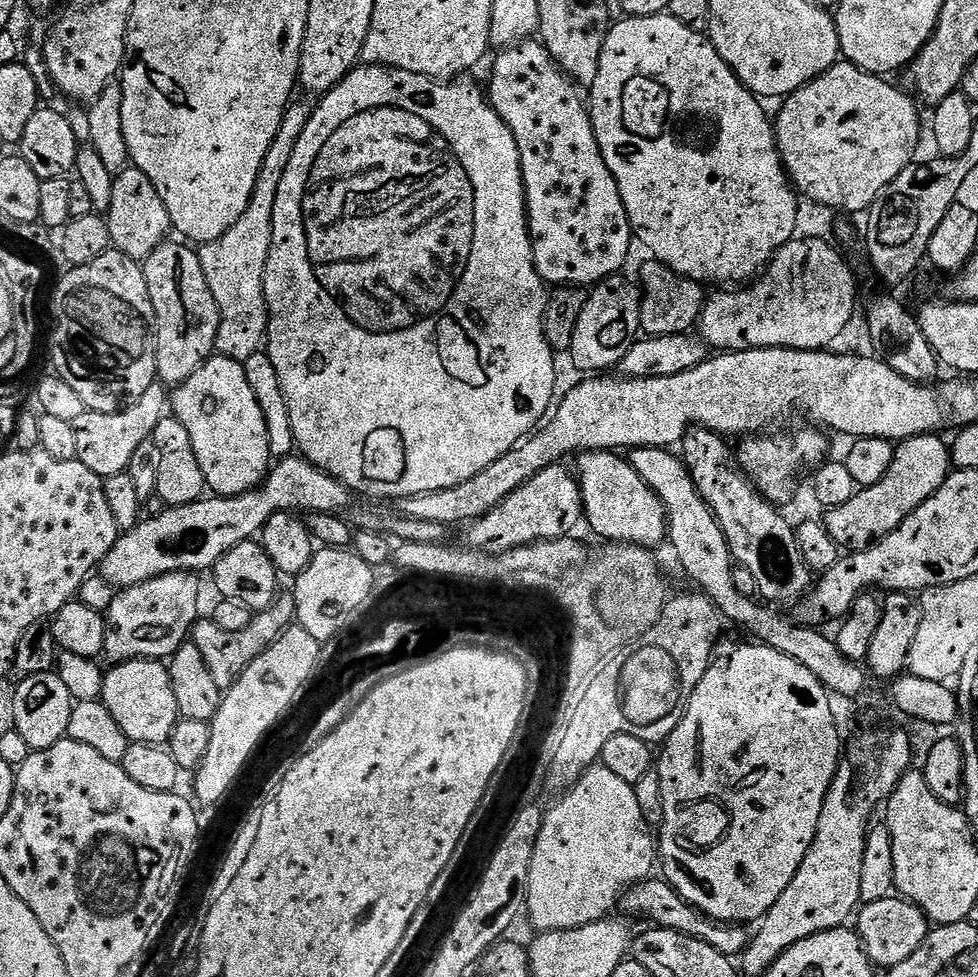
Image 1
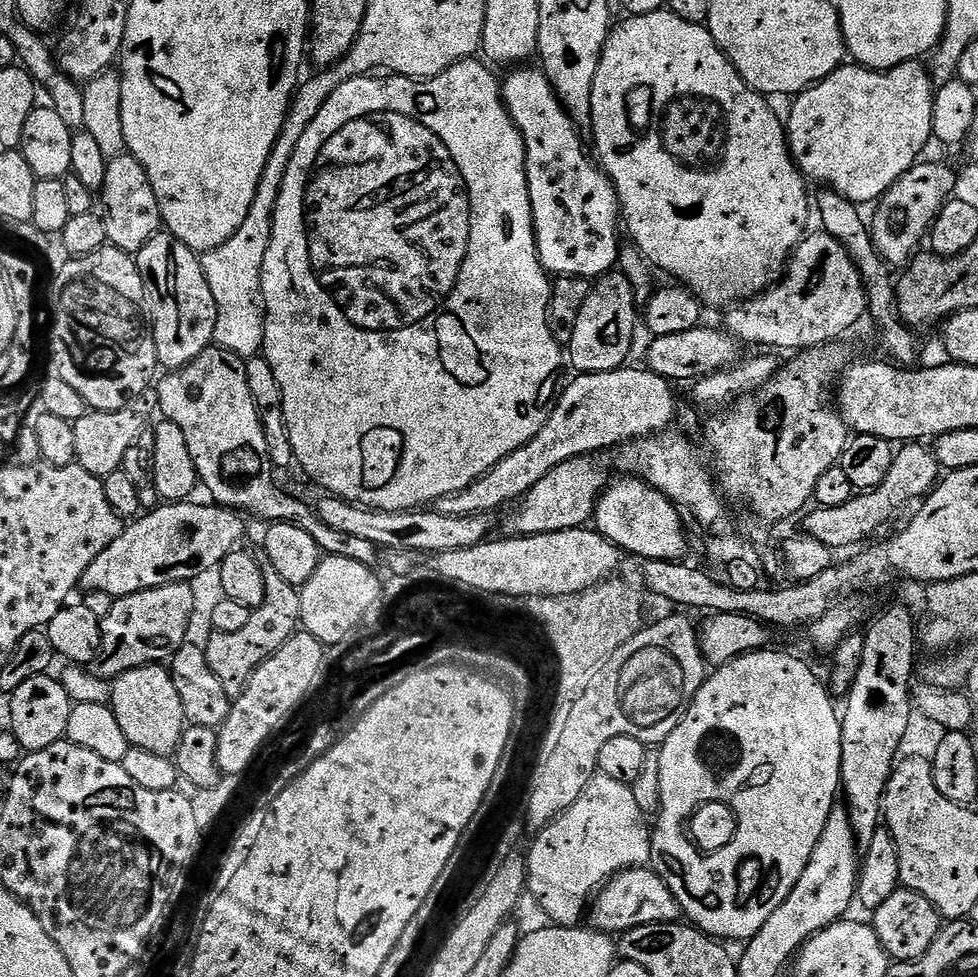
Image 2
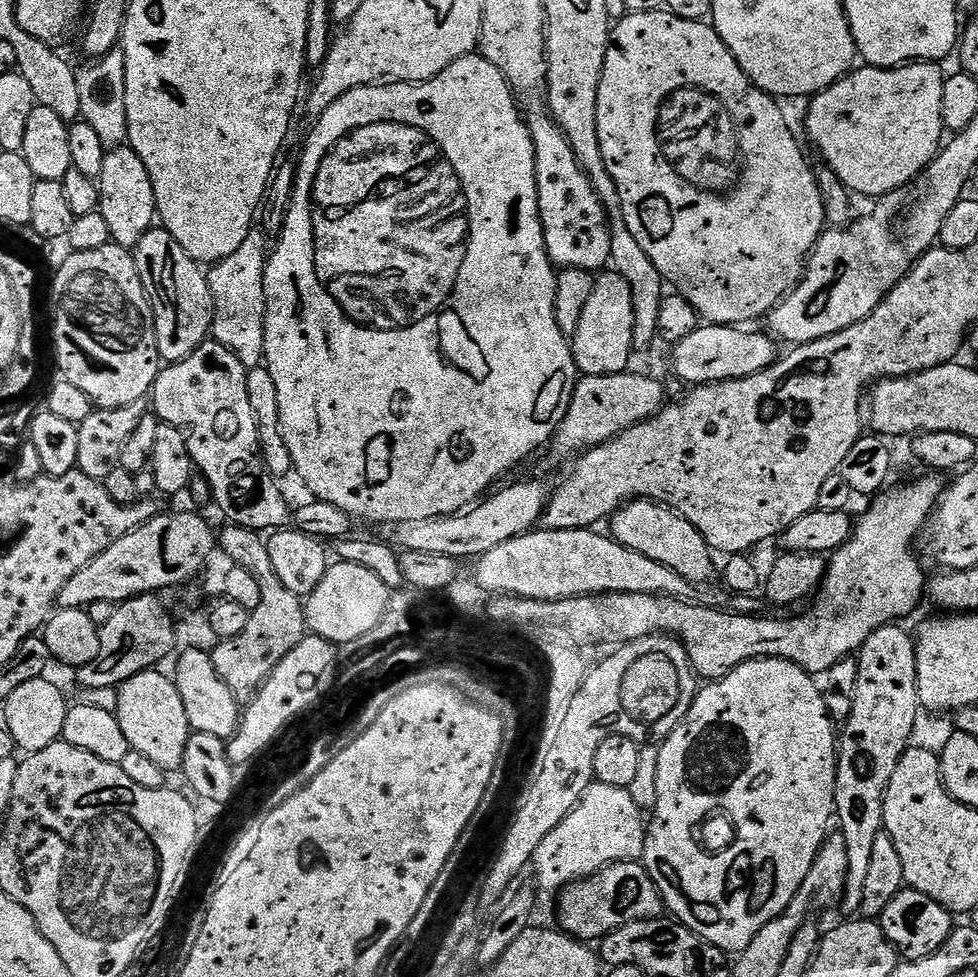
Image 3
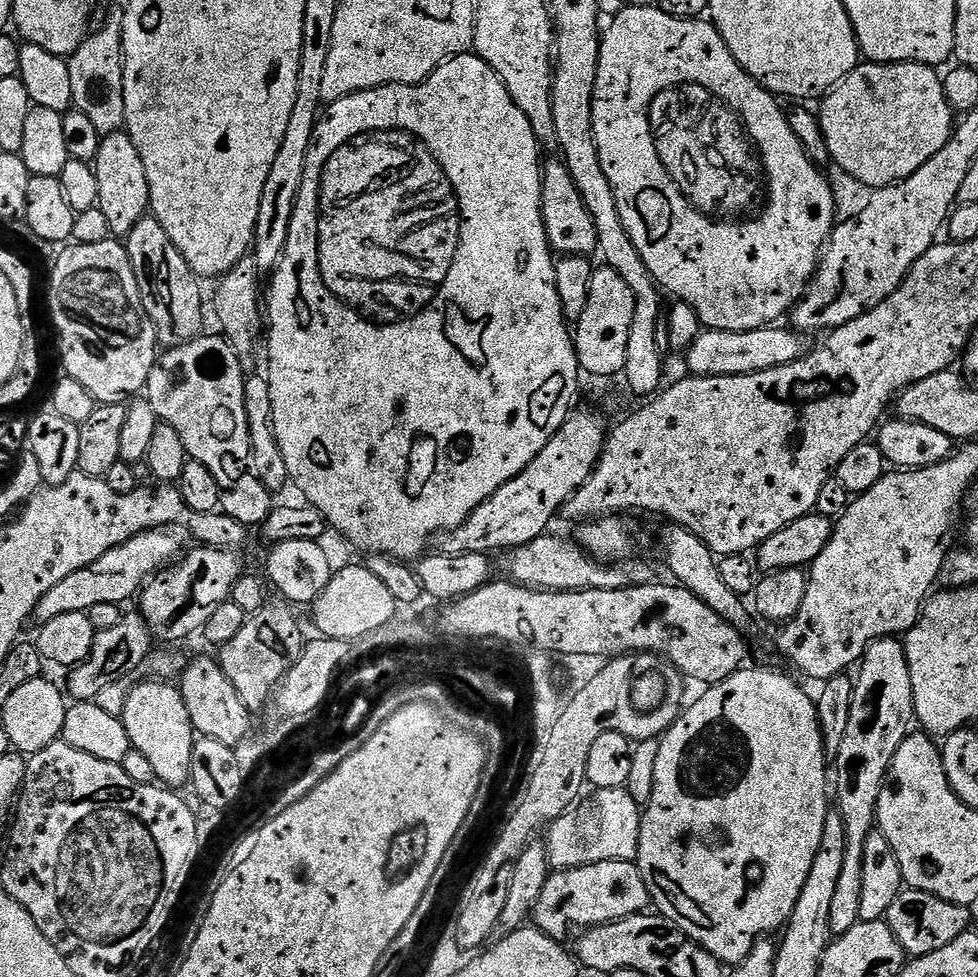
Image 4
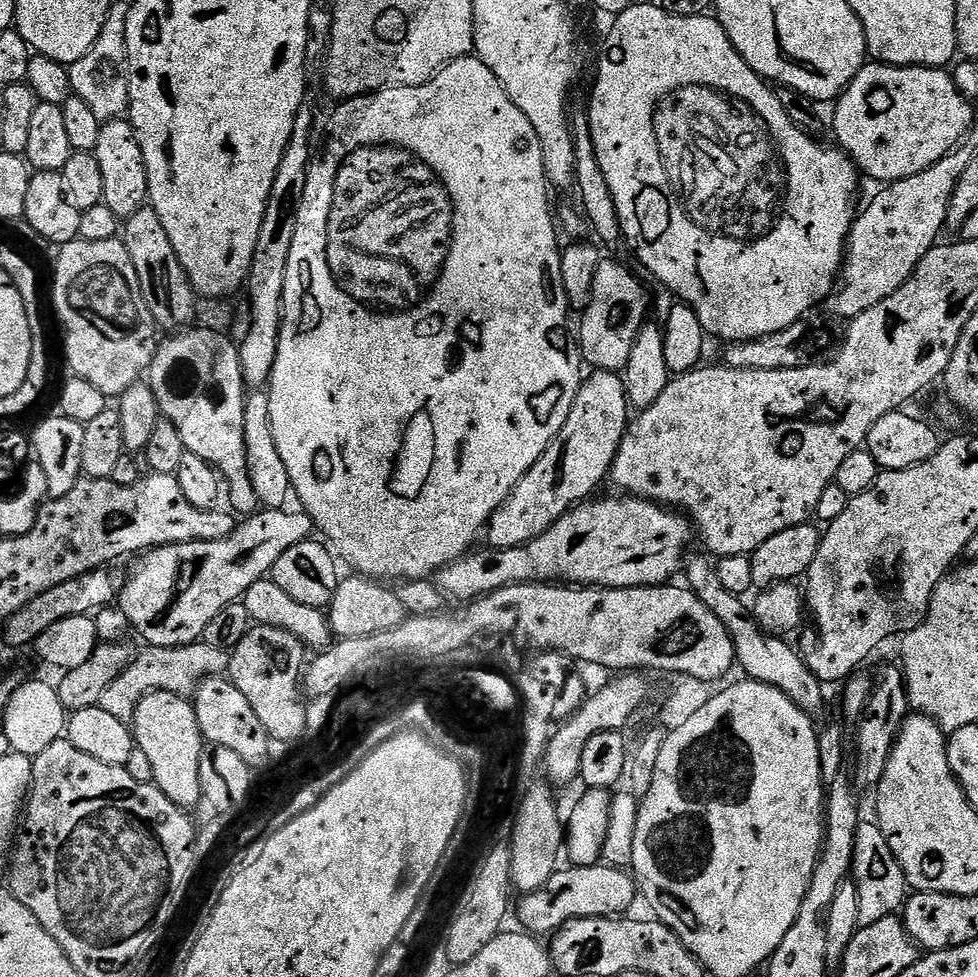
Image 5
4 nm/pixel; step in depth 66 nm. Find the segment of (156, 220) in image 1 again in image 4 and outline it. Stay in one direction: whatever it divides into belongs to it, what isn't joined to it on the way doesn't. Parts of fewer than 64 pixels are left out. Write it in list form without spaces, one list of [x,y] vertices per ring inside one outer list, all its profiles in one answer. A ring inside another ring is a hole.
[[[127,131],[112,132],[101,139],[94,167],[98,178],[98,206],[106,214],[112,236],[126,238],[150,212],[150,182],[146,182],[142,154],[138,154],[138,146],[134,146]]]

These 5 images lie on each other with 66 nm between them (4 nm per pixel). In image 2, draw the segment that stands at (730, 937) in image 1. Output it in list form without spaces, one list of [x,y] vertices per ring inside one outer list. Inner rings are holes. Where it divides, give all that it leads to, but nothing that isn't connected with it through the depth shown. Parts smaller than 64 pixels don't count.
[[[651,867],[625,868],[624,871],[616,873],[603,888],[597,891],[590,904],[591,927],[598,932],[609,934],[623,934],[634,930],[638,926],[647,924],[674,924],[681,919],[680,903],[674,898],[670,886],[662,882],[662,878]]]

